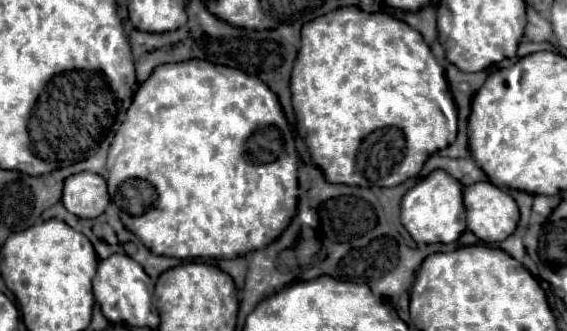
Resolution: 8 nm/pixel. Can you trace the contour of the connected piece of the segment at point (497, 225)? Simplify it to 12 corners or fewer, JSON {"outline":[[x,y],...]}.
{"outline":[[490,182],[466,186],[468,230],[502,242],[516,230],[514,198]]}

